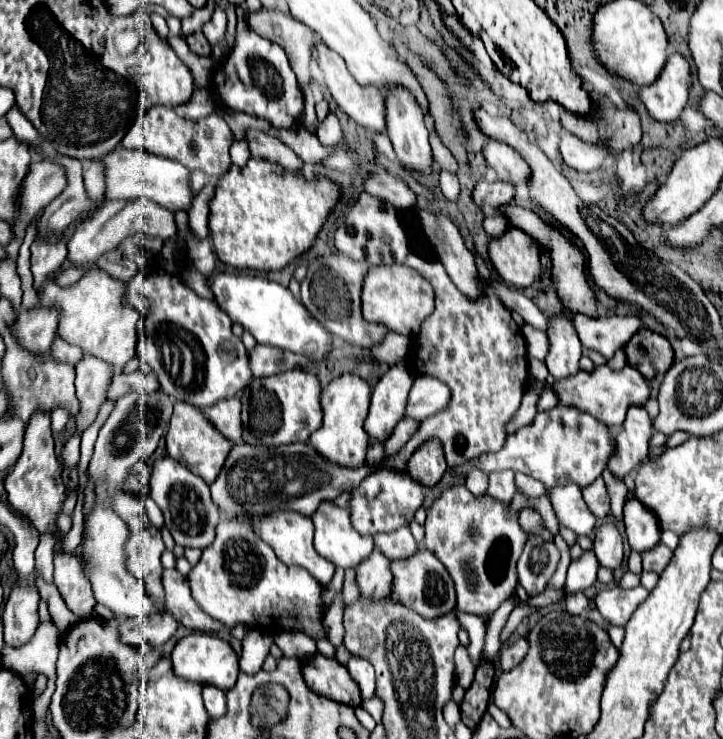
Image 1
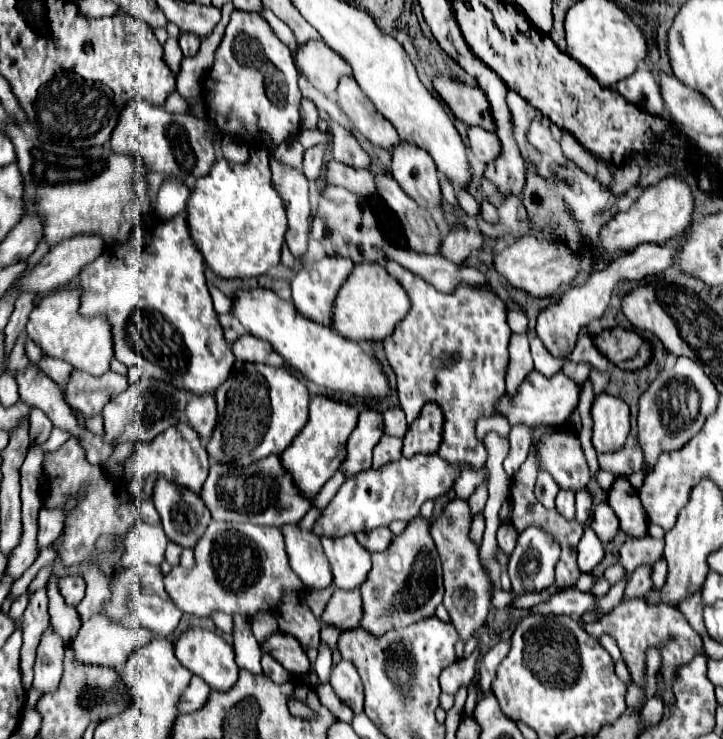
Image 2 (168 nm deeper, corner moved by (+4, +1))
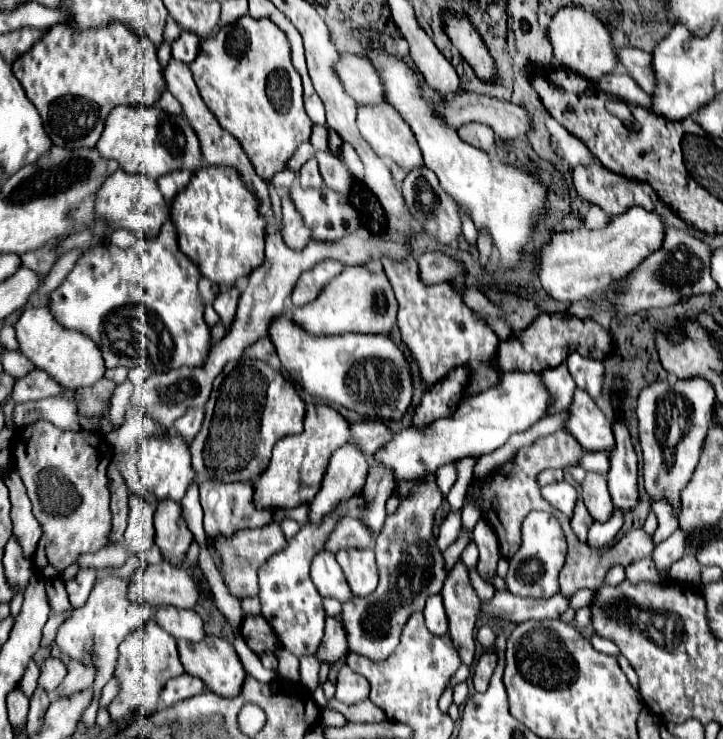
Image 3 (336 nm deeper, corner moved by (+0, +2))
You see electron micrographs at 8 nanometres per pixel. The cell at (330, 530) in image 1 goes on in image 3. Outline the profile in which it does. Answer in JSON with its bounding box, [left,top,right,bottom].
[337,549,379,597]

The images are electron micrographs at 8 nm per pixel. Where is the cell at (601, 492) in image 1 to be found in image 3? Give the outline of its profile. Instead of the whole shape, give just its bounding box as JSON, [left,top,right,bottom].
[571,499,593,543]

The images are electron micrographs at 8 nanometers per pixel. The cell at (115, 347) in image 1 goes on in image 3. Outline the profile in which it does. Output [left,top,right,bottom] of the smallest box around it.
[15,307,105,389]

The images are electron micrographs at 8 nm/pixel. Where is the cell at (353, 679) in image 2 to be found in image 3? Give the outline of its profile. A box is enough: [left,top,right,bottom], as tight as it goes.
[335,665,369,705]

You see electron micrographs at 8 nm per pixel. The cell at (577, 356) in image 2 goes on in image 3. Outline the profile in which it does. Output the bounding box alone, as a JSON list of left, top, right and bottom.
[565,355,603,399]

